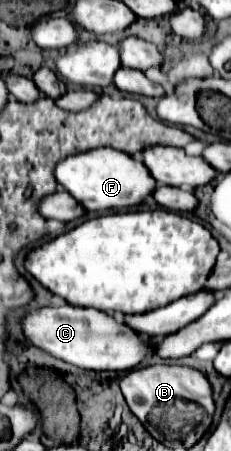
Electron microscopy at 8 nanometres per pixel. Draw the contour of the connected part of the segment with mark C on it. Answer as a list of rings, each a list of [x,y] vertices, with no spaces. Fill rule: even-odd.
[[[74,305],[40,307],[28,311],[22,317],[20,327],[30,347],[38,347],[48,355],[72,363],[80,369],[126,371],[142,363],[150,353],[148,343],[144,343],[144,339],[136,331],[98,309],[84,309]]]

